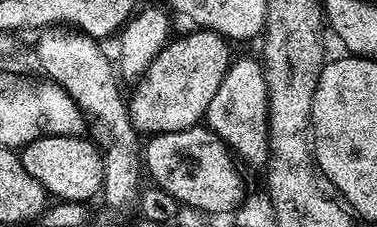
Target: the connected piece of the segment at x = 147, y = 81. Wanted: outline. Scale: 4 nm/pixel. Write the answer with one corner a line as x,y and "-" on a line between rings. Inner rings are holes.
193,29
190,35
165,44
136,80
137,88
127,99
129,119
138,132
146,131
146,136
152,137
198,126
231,66
228,46
224,35
208,29

